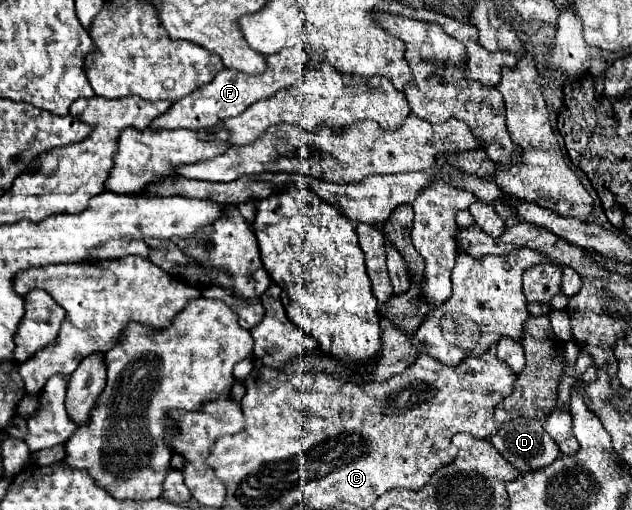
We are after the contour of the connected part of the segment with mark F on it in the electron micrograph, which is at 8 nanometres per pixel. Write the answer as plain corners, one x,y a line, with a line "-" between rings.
287,48
287,50
281,50
277,54
267,56
267,70
259,76
249,76
249,74
243,74
243,72
233,70
233,68
223,68
215,74
215,78
209,84
205,84
203,88
197,88
189,96
177,100
171,106
169,112
157,116
151,124
151,130
159,130
163,126
165,126
165,130
177,130
177,128
207,130
207,128
215,128
223,120
227,120
231,116
237,116
243,110
247,110
257,100
269,98
277,90
283,90
287,86
293,86
293,84
301,82
301,78
303,78
301,74
303,74
303,68
305,68
307,60
309,60
307,54
301,52
299,48

